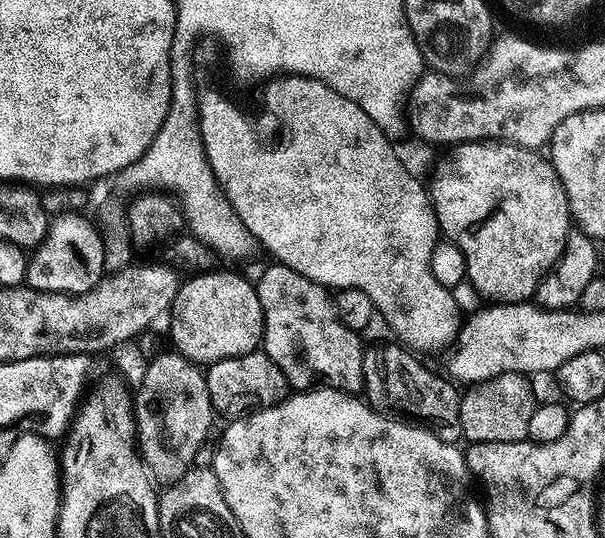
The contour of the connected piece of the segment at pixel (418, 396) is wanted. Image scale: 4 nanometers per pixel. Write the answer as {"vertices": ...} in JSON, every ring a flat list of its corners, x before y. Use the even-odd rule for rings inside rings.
{"vertices":[[390,342,363,348,362,394,366,402,371,404,374,411,410,421,424,427,441,441,458,444,463,439,460,388,450,378,442,379,429,368,422,367,408,348,398,342]]}

